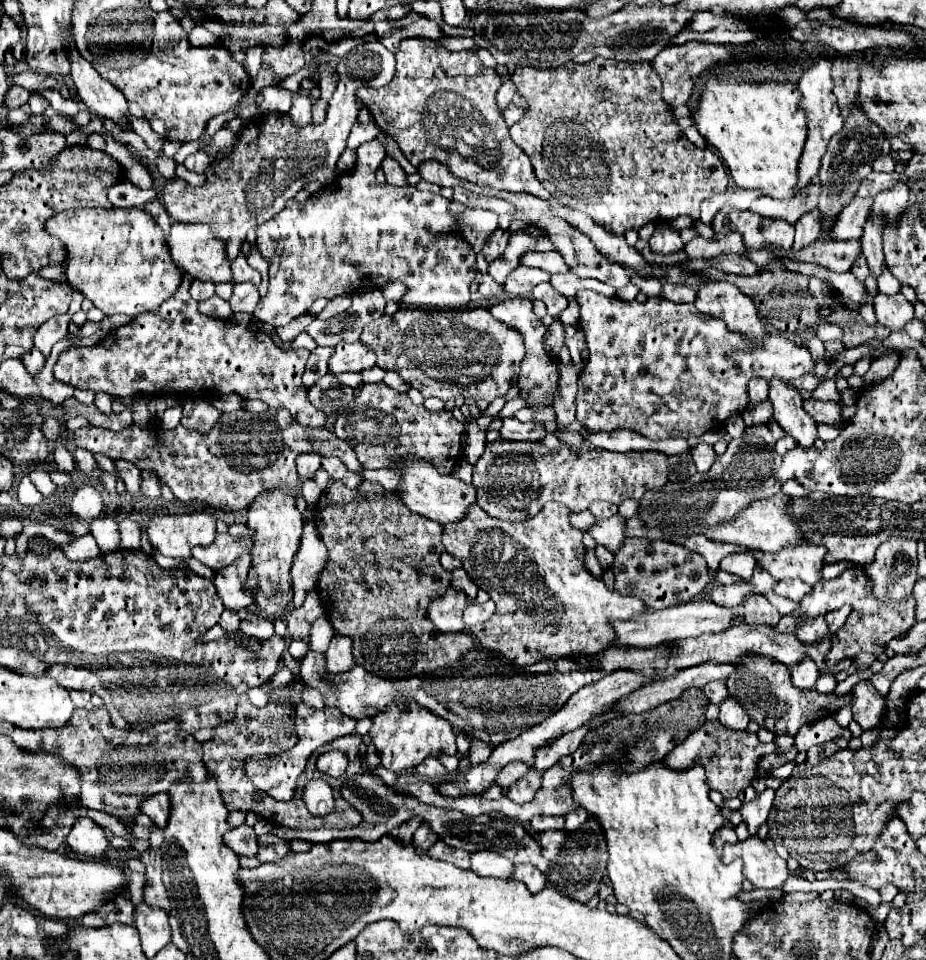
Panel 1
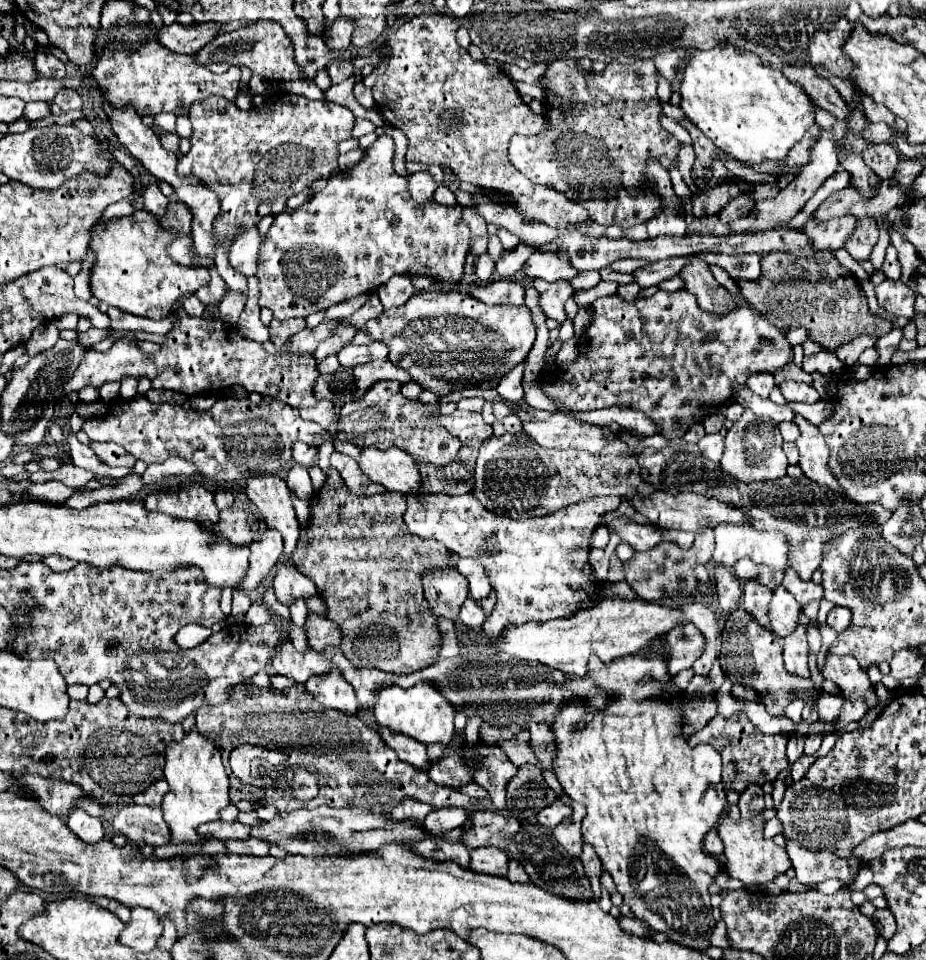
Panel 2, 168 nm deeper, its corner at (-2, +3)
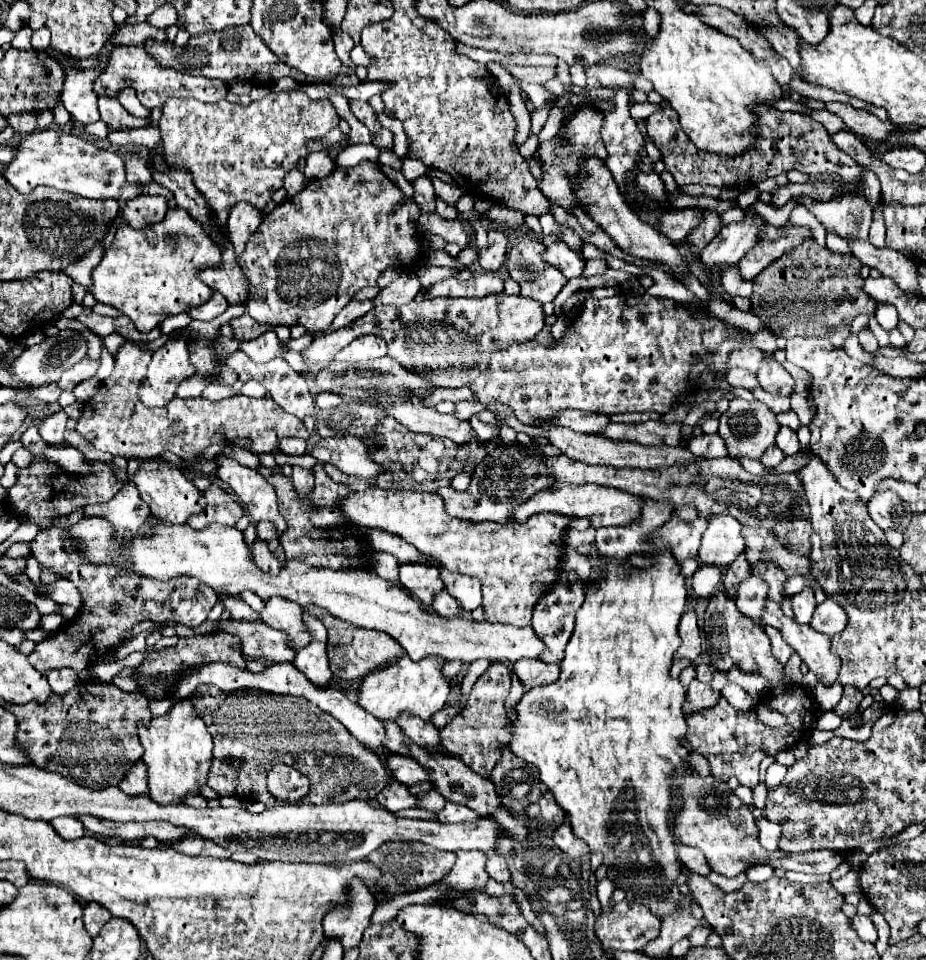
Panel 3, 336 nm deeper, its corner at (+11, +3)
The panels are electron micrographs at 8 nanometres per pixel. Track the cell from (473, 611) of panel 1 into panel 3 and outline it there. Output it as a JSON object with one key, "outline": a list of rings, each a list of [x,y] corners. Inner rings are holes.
{"outline":[[[442,591],[442,593],[438,593],[438,595],[434,597],[434,611],[436,611],[440,617],[452,619],[452,617],[458,617],[460,607],[458,607],[458,601],[454,601],[448,591]]]}

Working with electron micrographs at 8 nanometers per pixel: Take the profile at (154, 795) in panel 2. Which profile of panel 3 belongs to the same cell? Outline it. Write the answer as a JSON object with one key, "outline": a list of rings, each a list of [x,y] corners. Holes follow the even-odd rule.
{"outline":[[[138,761],[126,775],[126,779],[120,783],[120,789],[126,791],[126,795],[146,795],[146,765]]]}

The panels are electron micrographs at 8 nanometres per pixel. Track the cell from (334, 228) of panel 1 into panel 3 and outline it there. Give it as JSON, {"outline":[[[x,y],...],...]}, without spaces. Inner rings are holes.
{"outline":[[[362,161],[352,169],[334,169],[328,177],[310,181],[300,193],[270,211],[262,227],[258,227],[250,239],[244,257],[250,255],[252,261],[264,259],[268,263],[262,269],[254,269],[254,263],[250,263],[252,269],[242,265],[250,287],[250,299],[246,299],[248,315],[264,325],[300,323],[308,331],[324,331],[358,289],[376,285],[384,269],[410,267],[422,259],[424,249],[416,229],[420,215],[422,211],[418,211],[416,203],[408,199],[374,161]]]}

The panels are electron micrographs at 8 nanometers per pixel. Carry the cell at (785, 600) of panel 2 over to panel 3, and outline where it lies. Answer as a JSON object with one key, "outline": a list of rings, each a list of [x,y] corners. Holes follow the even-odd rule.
{"outline":[[[752,575],[736,589],[736,607],[750,619],[758,621],[762,625],[762,607],[768,599],[768,587],[758,579],[758,575]]]}

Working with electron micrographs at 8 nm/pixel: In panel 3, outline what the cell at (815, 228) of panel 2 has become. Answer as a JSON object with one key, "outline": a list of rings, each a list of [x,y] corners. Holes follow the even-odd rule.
{"outline":[[[768,225],[766,231],[762,231],[760,243],[740,259],[740,263],[738,263],[740,275],[744,279],[754,279],[764,267],[768,267],[772,261],[782,257],[782,253],[798,247],[806,239],[812,239],[812,231],[808,227],[802,227],[802,225],[784,225],[784,227]]]}

